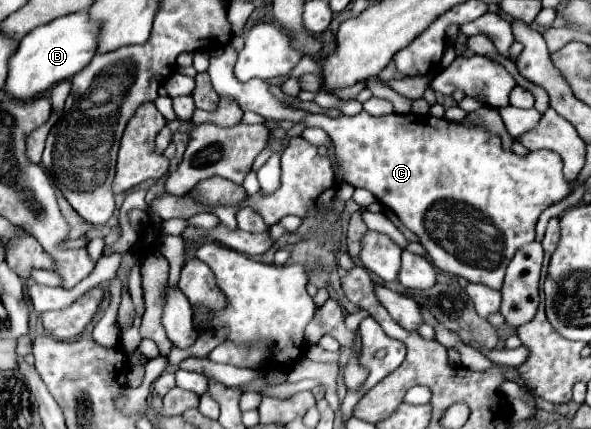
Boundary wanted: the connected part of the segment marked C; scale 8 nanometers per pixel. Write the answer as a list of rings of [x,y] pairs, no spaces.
[[[227,44],[221,56],[209,60],[211,64],[207,72],[215,92],[221,98],[237,102],[243,112],[251,110],[263,118],[273,120],[303,120],[307,126],[323,128],[333,142],[333,154],[339,170],[343,172],[343,180],[355,188],[369,190],[383,206],[393,210],[399,220],[419,236],[419,242],[429,252],[433,266],[441,272],[463,276],[469,282],[489,286],[491,290],[501,290],[507,265],[515,250],[521,246],[521,242],[525,244],[535,240],[535,224],[539,214],[571,192],[571,184],[563,178],[561,172],[561,158],[551,150],[529,152],[525,158],[521,158],[513,152],[505,152],[501,148],[501,138],[489,132],[485,126],[459,124],[429,114],[425,114],[425,118],[419,118],[417,114],[389,114],[375,118],[367,112],[341,118],[331,118],[327,114],[307,114],[305,110],[287,108],[281,100],[273,98],[265,80],[253,78],[249,82],[239,82],[233,74],[235,58],[235,48]]]

